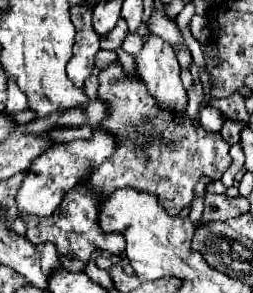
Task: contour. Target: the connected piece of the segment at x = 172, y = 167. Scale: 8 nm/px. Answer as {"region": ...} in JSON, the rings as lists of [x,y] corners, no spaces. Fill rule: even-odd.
{"region":[[[112,63],[100,73],[98,95],[110,107],[110,115],[102,121],[102,127],[110,129],[120,143],[120,155],[114,155],[104,163],[104,169],[94,171],[88,181],[76,185],[69,191],[52,217],[22,217],[26,223],[26,239],[30,243],[54,243],[58,247],[64,269],[70,273],[84,271],[90,255],[95,249],[121,255],[126,249],[126,239],[118,233],[102,233],[98,229],[100,205],[110,193],[124,187],[136,187],[158,197],[158,203],[170,215],[180,215],[184,207],[190,205],[194,185],[208,175],[210,179],[220,179],[230,167],[232,159],[228,155],[230,145],[220,133],[208,133],[200,125],[194,125],[186,115],[184,123],[174,123],[168,109],[158,107],[154,97],[150,97],[142,81],[126,81],[120,63]]]}

